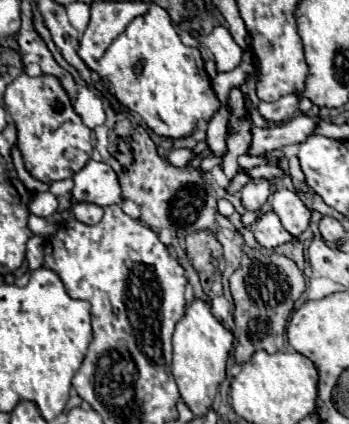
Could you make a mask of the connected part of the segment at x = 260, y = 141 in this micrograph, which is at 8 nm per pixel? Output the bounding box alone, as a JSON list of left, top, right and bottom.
[246,115,318,157]

